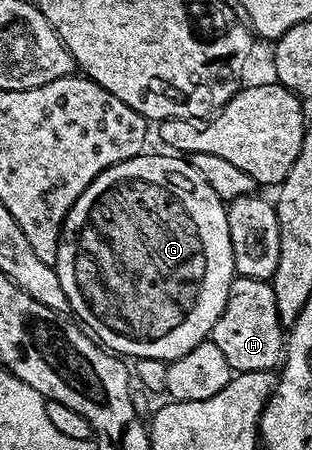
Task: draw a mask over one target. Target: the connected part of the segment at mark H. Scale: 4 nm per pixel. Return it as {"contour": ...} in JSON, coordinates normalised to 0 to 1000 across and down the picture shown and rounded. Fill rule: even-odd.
{"contour":[[[750,616],[728,649],[728,676],[683,724],[676,758],[702,764],[750,827],[875,822],[907,796],[907,727],[881,684],[881,649],[862,627]]]}

